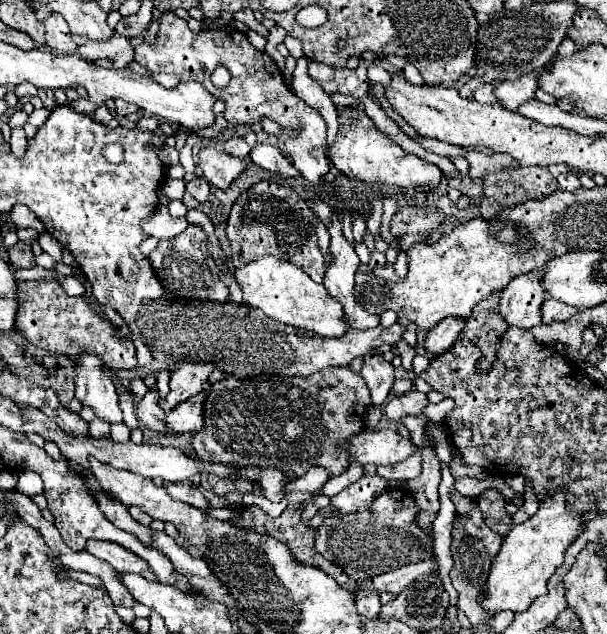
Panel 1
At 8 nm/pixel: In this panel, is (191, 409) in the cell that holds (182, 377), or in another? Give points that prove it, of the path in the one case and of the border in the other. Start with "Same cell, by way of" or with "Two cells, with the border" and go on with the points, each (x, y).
Two cells, with the border (166, 413), (170, 409), (176, 408), (177, 404), (191, 399), (191, 396), (196, 396), (199, 392), (205, 391)

